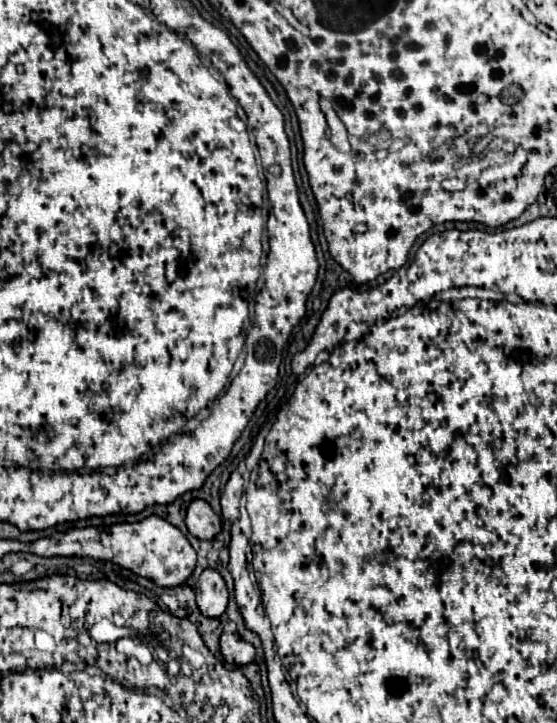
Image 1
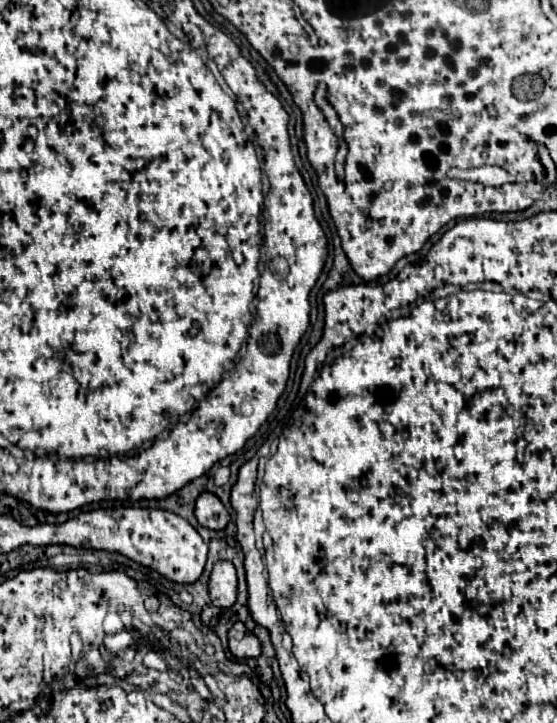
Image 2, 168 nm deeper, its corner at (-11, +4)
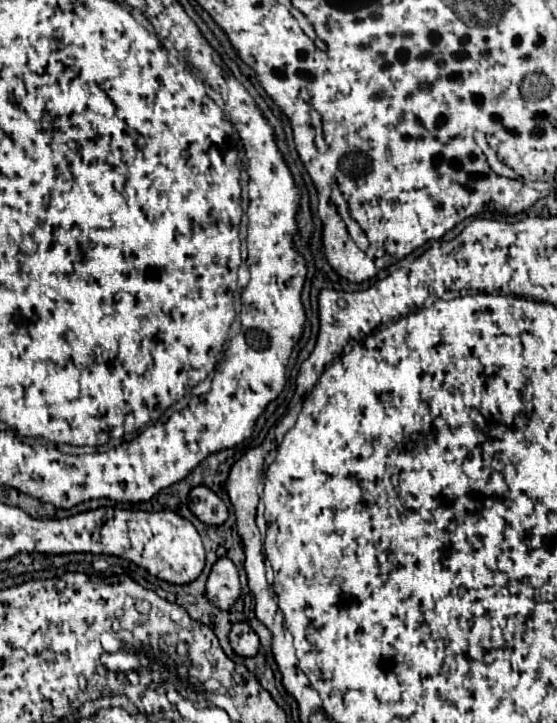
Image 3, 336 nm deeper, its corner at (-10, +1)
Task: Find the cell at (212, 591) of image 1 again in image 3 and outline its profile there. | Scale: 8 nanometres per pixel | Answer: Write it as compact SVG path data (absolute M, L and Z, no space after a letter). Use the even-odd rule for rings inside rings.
M222 557L214 563L206 581L206 591L208 599L218 609L228 609L234 605L234 601L240 595L240 579L238 579L238 569L230 559Z

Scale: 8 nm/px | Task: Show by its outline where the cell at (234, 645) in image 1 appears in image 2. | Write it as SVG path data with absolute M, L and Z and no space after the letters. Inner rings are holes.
M235 622L229 630L229 650L239 660L257 658L261 654L259 638L245 628L243 622Z

